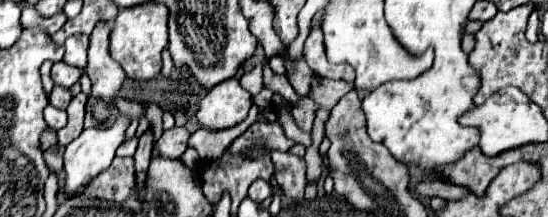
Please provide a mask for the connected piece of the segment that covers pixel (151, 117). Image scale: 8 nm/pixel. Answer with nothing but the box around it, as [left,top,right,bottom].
[145,103,164,156]

